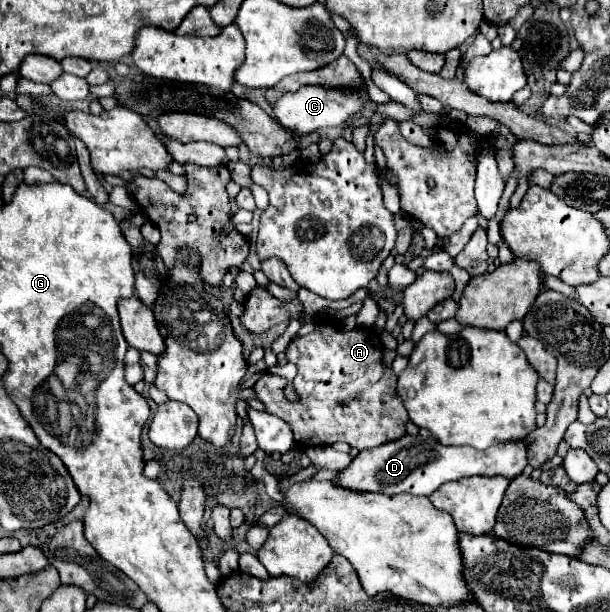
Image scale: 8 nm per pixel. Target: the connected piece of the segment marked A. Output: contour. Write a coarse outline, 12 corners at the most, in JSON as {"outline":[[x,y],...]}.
{"outline":[[320,322],[286,378],[252,386],[298,444],[358,450],[406,432],[372,328]]}

